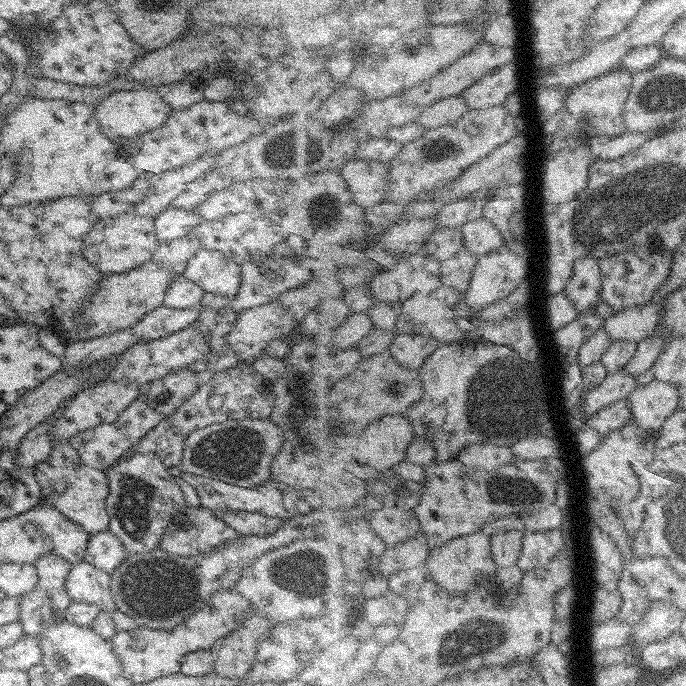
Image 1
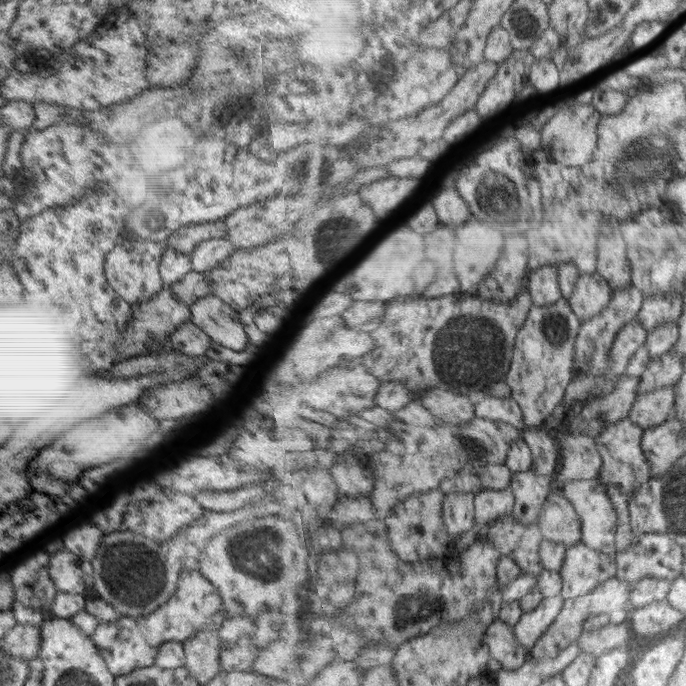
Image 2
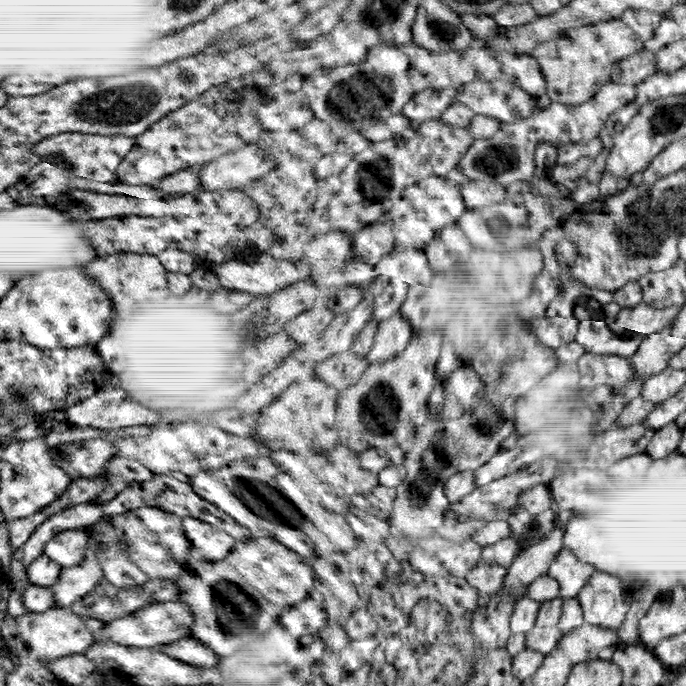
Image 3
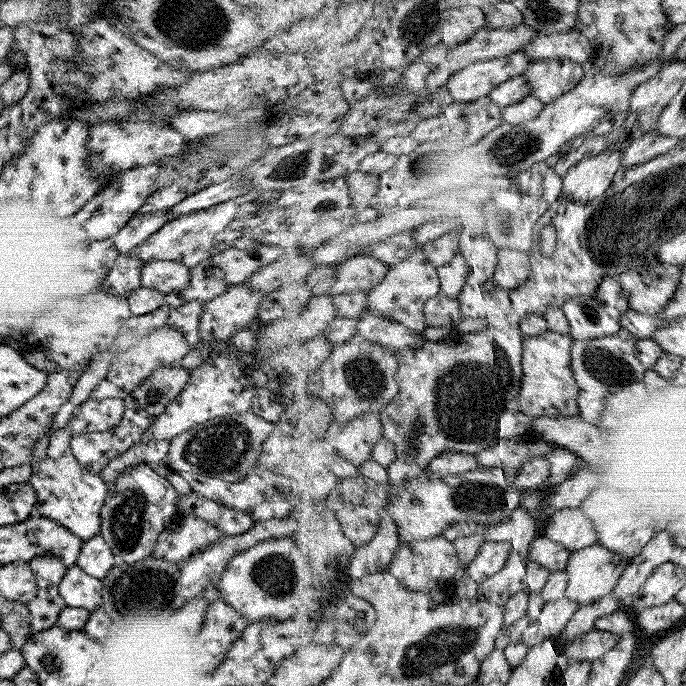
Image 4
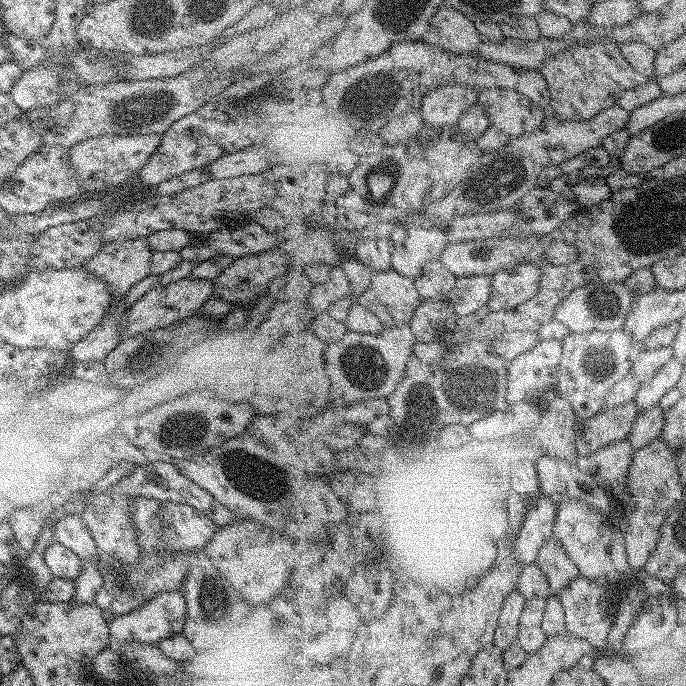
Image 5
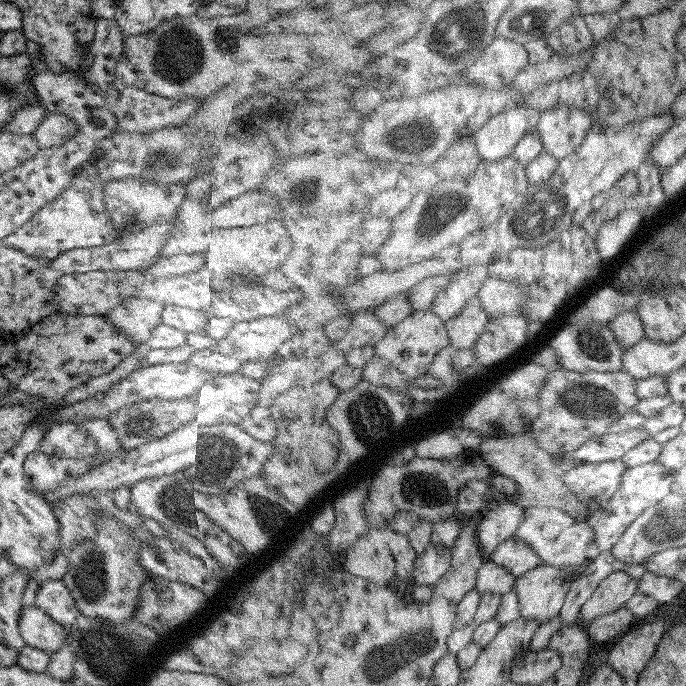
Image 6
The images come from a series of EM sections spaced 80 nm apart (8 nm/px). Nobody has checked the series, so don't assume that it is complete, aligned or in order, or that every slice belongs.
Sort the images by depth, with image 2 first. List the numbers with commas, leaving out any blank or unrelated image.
2, 1, 4, 6, 5, 3

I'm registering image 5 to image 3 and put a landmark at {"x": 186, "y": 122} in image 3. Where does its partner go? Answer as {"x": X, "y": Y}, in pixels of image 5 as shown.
{"x": 203, "y": 122}

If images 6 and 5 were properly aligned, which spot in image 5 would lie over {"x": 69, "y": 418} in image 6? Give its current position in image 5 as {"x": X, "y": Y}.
{"x": 74, "y": 368}

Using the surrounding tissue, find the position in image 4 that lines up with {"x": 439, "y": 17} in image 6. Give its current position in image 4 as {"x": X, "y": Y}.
{"x": 402, "y": 12}

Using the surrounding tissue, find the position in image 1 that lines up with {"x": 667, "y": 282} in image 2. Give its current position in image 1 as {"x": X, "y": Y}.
{"x": 635, "y": 301}

